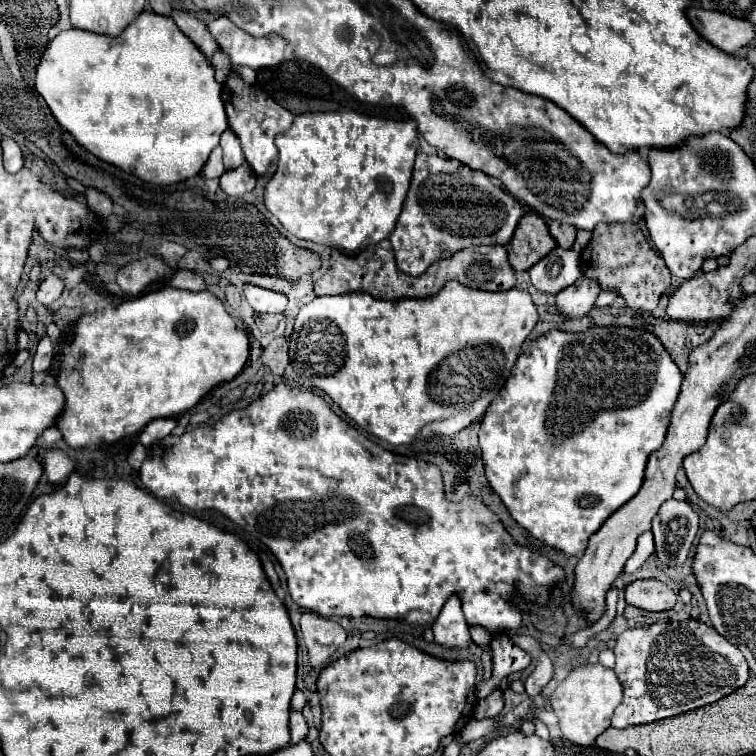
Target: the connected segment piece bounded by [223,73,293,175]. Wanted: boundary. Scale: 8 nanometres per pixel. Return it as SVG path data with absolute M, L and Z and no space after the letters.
M229 73L229 77L227 77L227 81L223 85L223 101L225 101L229 127L241 141L245 161L249 163L249 167L253 169L255 175L263 175L269 169L271 161L277 157L277 147L275 147L273 139L277 133L283 133L291 127L293 115L287 109L279 107L269 95L257 93L257 89L253 85L247 85L237 73Z

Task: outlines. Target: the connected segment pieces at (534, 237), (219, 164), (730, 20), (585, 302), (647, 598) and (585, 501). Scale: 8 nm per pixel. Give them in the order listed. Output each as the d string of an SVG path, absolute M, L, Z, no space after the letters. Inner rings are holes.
M537 213L521 217L513 239L505 245L509 263L515 271L529 271L541 257L545 257L557 243L549 235L547 221Z
M215 147L213 151L211 151L211 155L209 155L209 159L207 159L207 163L205 163L205 167L203 167L203 175L205 177L209 177L209 179L213 179L213 177L221 177L223 175L223 161L221 161L221 147Z
M689 7L687 19L705 41L729 55L747 47L755 37L753 23L725 13L709 13L701 7Z
M581 277L575 285L569 285L555 295L557 309L565 317L583 317L595 305L599 293L601 293L601 285L597 281Z
M645 579L645 581L633 581L631 585L627 585L625 601L627 605L639 607L643 611L667 611L667 609L673 609L677 601L677 593L661 581Z
M591 327L591 329L581 331L581 333L567 333L561 329L551 329L543 335L539 335L519 355L517 365L513 369L513 377L509 377L507 387L499 393L497 401L493 401L493 405L489 405L489 409L481 421L479 445L481 445L481 453L483 453L485 475L487 475L491 489L501 497L501 501L507 507L507 511L511 513L511 517L523 529L527 529L535 539L539 539L539 541L543 541L543 543L547 543L547 545L551 545L551 547L555 547L567 555L583 553L589 537L607 521L607 517L611 517L621 505L625 505L639 491L639 487L643 483L643 473L645 473L649 455L663 447L667 429L671 425L669 423L671 411L673 411L675 401L679 397L681 383L683 383L683 373L679 371L679 367L675 365L675 361L667 353L665 345L659 341L659 337L649 333L647 329ZM651 361L657 363L657 371L655 373L639 373L639 369Z

